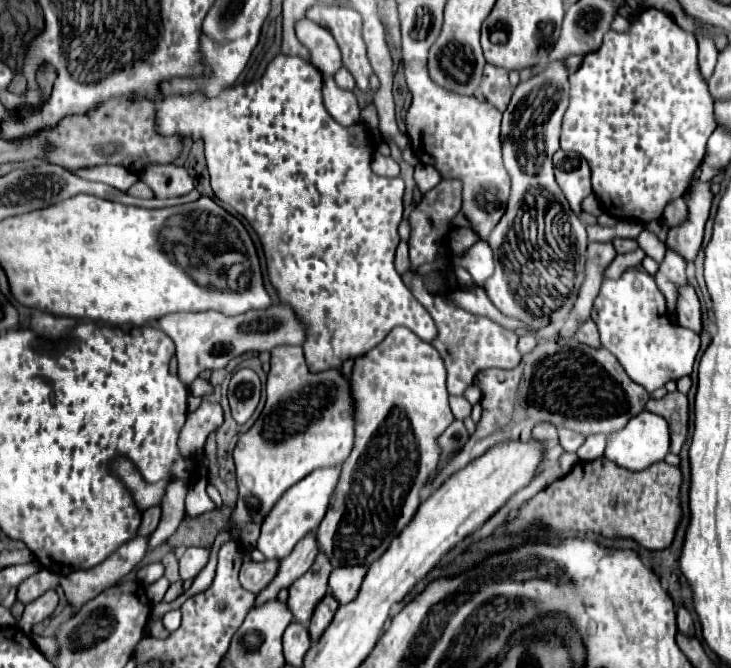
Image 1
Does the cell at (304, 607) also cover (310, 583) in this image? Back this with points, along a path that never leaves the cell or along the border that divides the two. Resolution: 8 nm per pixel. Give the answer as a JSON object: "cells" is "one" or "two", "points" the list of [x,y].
{"cells":"one","points":[[312,596]]}

